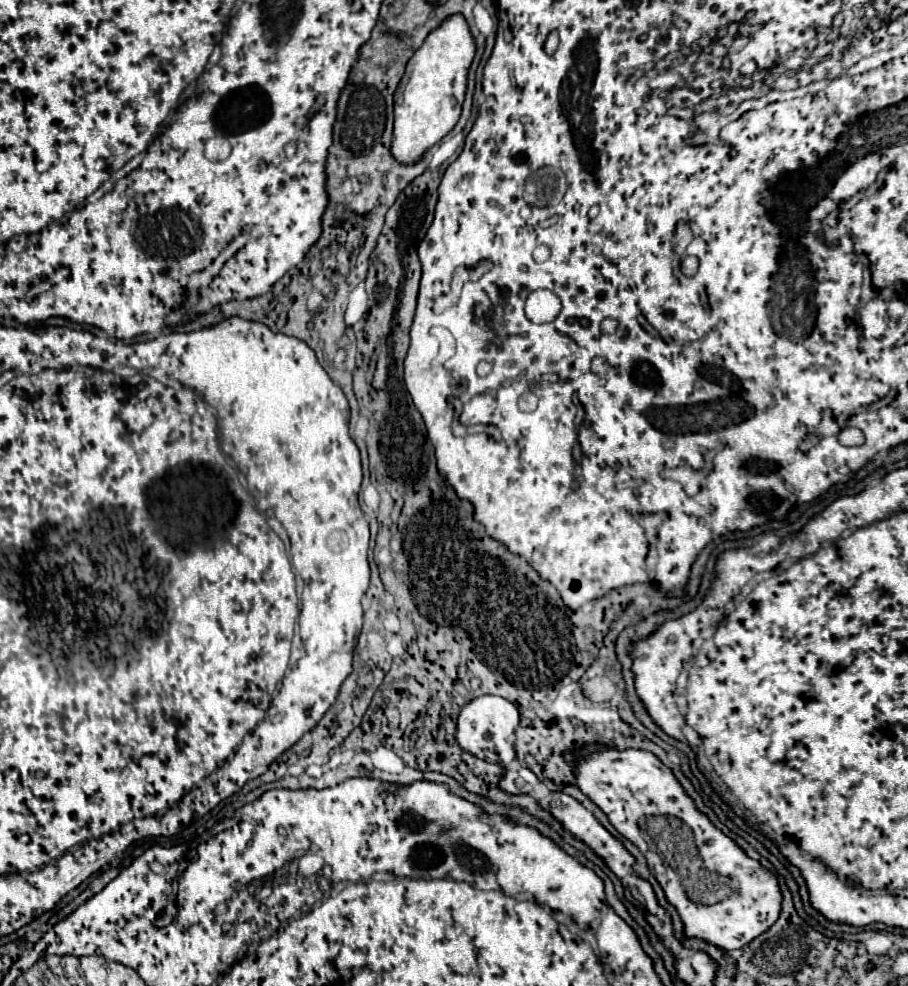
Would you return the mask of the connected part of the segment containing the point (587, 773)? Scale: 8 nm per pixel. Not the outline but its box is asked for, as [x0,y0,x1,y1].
[576,744,782,950]

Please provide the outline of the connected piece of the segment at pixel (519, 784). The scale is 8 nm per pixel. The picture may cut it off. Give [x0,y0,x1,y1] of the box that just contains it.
[500,768,538,794]

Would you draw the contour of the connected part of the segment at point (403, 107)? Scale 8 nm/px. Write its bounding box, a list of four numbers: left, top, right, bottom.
[392,14,474,162]

